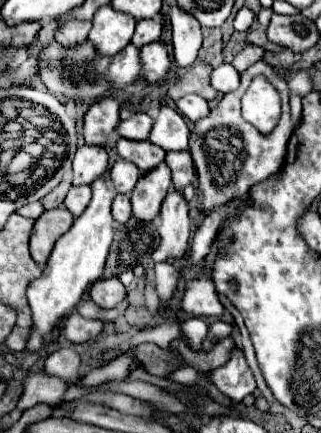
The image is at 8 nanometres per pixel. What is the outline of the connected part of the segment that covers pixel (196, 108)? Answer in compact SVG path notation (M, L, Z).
M186 95L180 101L176 101L176 105L178 105L178 111L186 115L192 123L204 119L210 113L210 105L198 95Z

